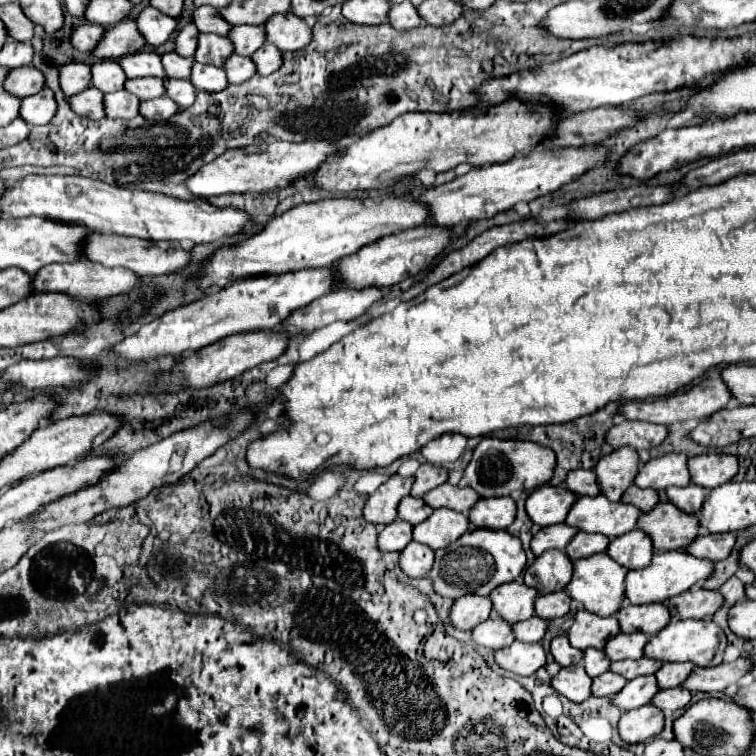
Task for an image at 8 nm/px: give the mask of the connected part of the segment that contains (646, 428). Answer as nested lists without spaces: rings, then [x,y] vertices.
[[[626,420],[620,424],[614,424],[608,434],[606,442],[612,448],[620,446],[632,446],[636,450],[642,448],[654,448],[660,446],[668,436],[668,428],[662,424],[650,424],[642,420]]]

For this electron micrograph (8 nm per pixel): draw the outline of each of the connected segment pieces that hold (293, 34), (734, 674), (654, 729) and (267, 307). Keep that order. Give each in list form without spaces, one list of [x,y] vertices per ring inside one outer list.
[[[276,14],[266,24],[268,42],[278,46],[282,52],[306,48],[312,42],[312,28],[294,14]]]
[[[744,656],[730,664],[724,662],[714,668],[696,666],[682,686],[690,692],[722,692],[728,686],[736,684],[744,674],[748,674],[752,670],[752,666],[754,666],[754,662]]]
[[[646,704],[642,708],[624,712],[618,724],[618,732],[624,742],[636,744],[646,742],[648,738],[654,738],[664,728],[664,714],[662,710],[656,710],[654,704]]]
[[[308,268],[298,272],[286,272],[278,276],[254,276],[238,280],[226,288],[210,288],[200,300],[194,300],[182,308],[166,312],[162,318],[142,326],[138,332],[126,336],[116,352],[128,358],[128,362],[148,362],[154,356],[178,356],[186,350],[200,350],[230,334],[252,330],[274,330],[282,318],[288,318],[296,308],[302,308],[322,294],[334,290],[334,274],[330,268]]]

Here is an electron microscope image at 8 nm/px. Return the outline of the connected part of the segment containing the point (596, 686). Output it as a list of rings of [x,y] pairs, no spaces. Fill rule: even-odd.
[[[604,672],[602,676],[594,678],[592,684],[592,694],[594,696],[614,696],[618,694],[618,690],[622,690],[626,686],[626,678],[622,678],[620,674],[614,672]]]

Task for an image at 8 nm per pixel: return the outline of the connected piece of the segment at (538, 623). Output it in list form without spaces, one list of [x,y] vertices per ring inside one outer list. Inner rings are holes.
[[[532,616],[528,620],[512,624],[514,636],[520,642],[540,642],[544,638],[544,634],[546,634],[546,628],[548,628],[548,622],[538,618],[538,616]]]

